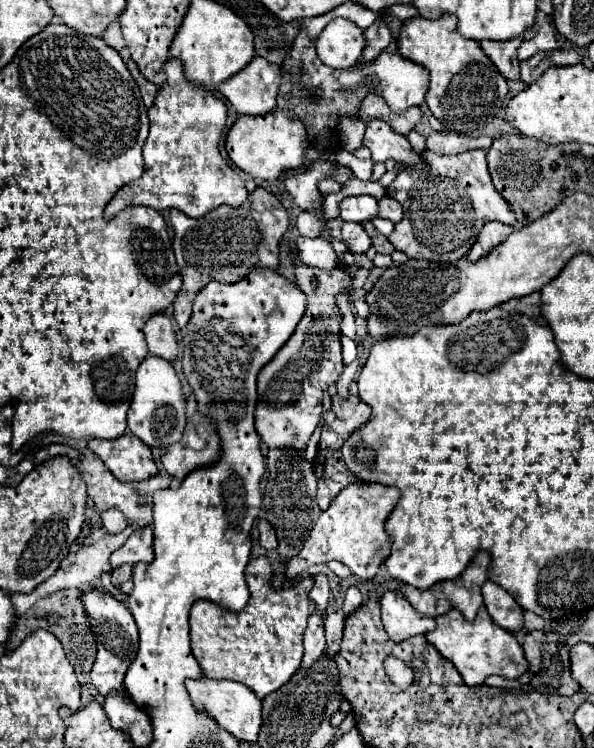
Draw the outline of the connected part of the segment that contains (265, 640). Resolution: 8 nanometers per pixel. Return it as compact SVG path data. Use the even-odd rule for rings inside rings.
M246 569L250 589L248 605L240 613L222 611L210 601L194 603L190 611L190 643L196 661L208 679L230 679L244 683L258 699L280 689L300 667L302 635L314 609L308 599L310 579L288 589L272 589L272 569Z

